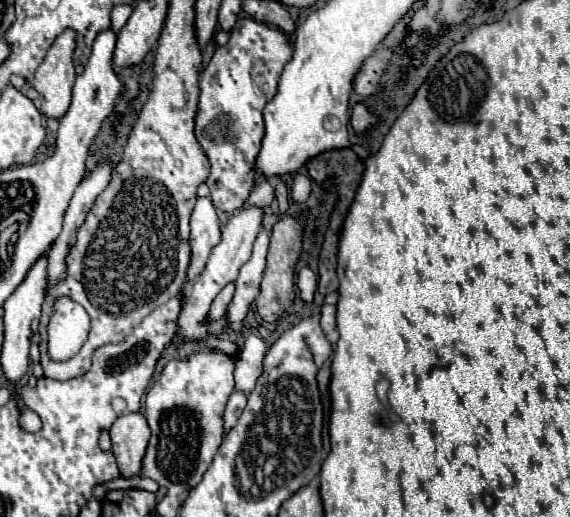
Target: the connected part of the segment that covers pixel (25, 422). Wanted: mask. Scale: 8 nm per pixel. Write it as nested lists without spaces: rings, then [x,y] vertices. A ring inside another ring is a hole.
[[[19,407],[19,425],[21,429],[25,429],[27,433],[35,433],[41,429],[41,419],[37,417],[37,413],[33,413],[31,409]]]

